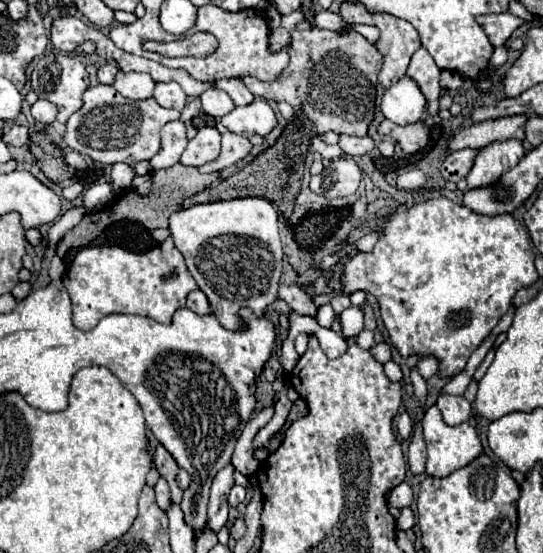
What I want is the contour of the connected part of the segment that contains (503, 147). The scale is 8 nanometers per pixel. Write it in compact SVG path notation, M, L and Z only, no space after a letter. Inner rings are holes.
M496 141L484 147L482 151L478 151L474 167L466 177L468 189L488 187L496 183L502 177L502 173L512 169L522 157L522 141Z

